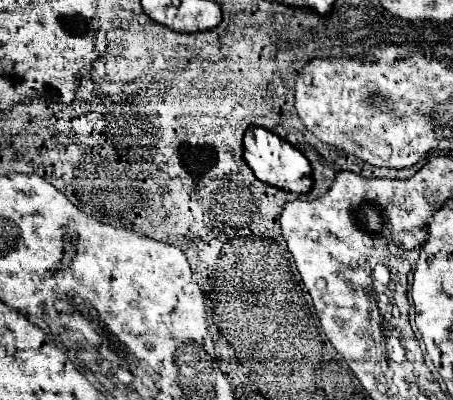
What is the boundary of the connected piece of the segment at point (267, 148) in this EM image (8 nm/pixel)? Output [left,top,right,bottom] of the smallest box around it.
[243,126,313,194]

